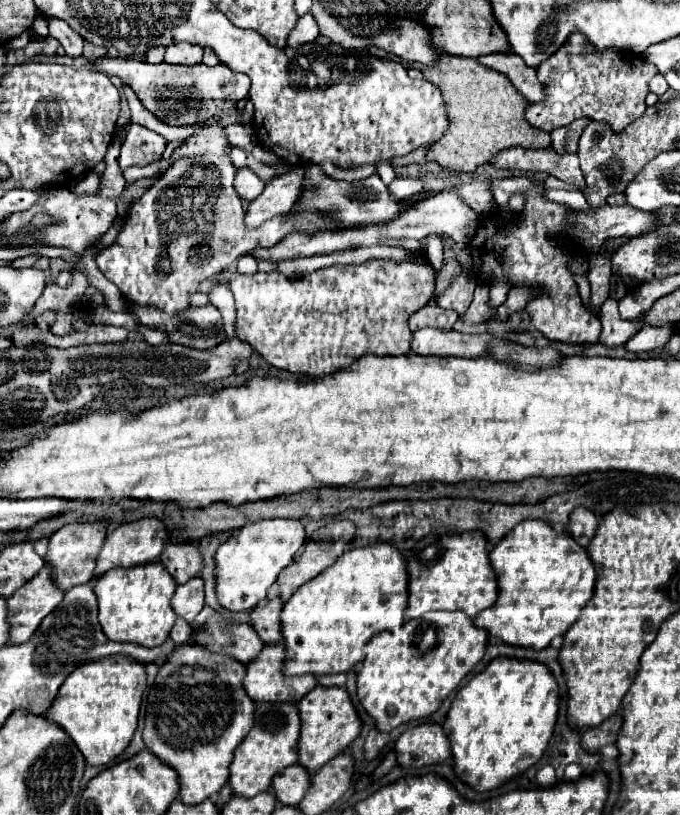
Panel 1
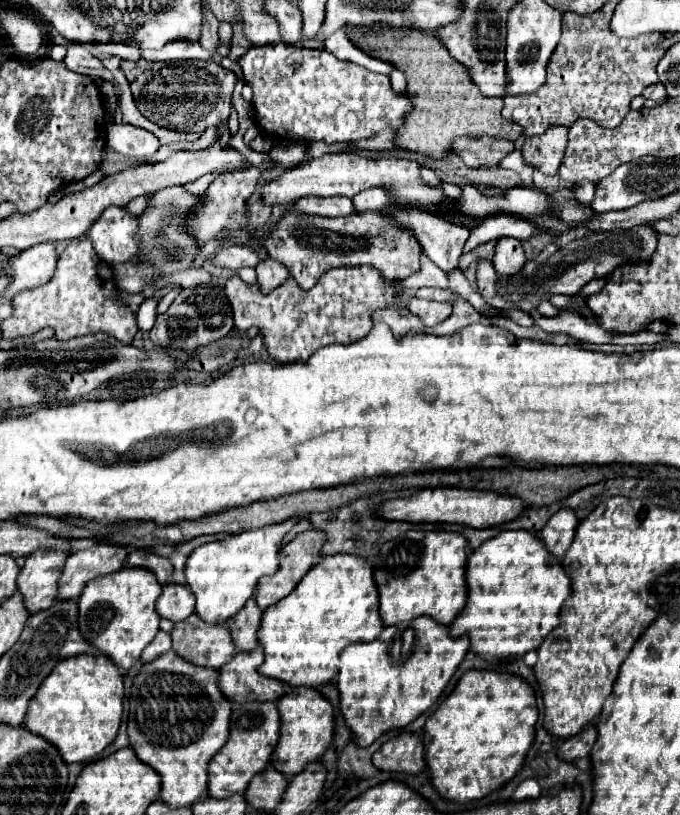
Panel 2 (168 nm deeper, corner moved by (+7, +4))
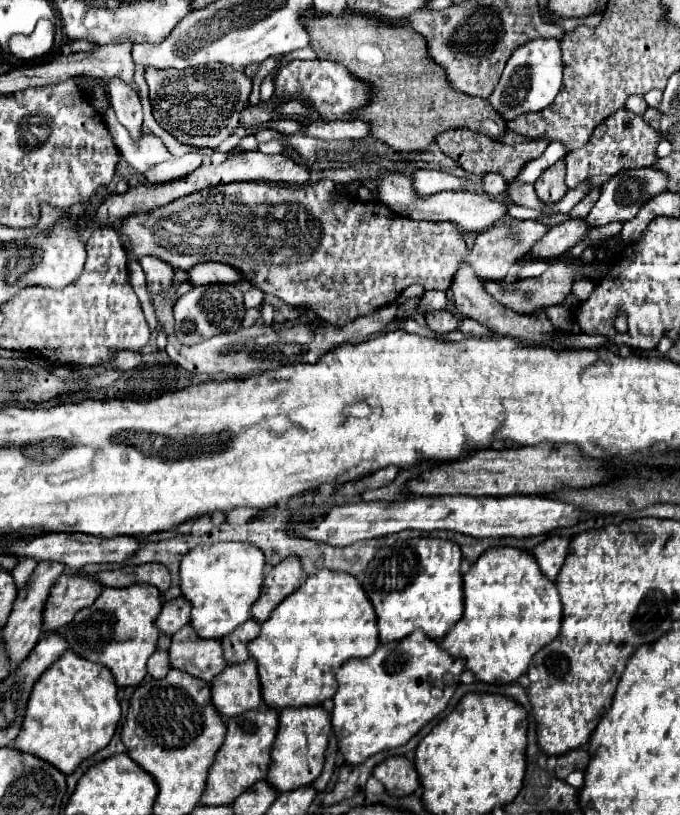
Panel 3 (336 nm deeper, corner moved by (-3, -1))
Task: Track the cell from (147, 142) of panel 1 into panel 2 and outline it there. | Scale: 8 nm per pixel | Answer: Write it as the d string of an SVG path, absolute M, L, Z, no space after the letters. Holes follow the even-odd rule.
M110 123L106 143L110 149L132 157L152 157L160 147L152 133L128 123Z

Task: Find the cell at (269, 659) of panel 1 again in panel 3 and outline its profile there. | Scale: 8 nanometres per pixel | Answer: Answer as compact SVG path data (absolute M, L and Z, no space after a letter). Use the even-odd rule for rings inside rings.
M254 658L228 666L210 684L212 704L224 718L264 706L262 686L258 684L258 664L254 664Z

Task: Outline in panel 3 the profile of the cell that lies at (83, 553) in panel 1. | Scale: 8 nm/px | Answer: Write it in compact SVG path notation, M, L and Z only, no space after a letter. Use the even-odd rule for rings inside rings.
M40 562L36 566L36 570L32 572L30 580L18 590L18 598L16 598L14 608L10 612L10 618L8 618L8 622L4 626L4 644L6 644L6 650L10 652L12 668L16 668L16 664L20 664L28 656L28 652L34 648L34 644L38 642L40 632L42 632L42 612L44 612L46 600L50 596L50 588L54 586L54 582L58 580L58 576L62 572L64 572L62 564Z

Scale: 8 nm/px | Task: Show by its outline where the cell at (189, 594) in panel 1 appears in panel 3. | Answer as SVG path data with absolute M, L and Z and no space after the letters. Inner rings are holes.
M180 596L180 598L174 598L174 600L168 600L160 612L160 616L156 618L156 626L172 636L174 632L178 632L184 624L190 622L190 602Z

